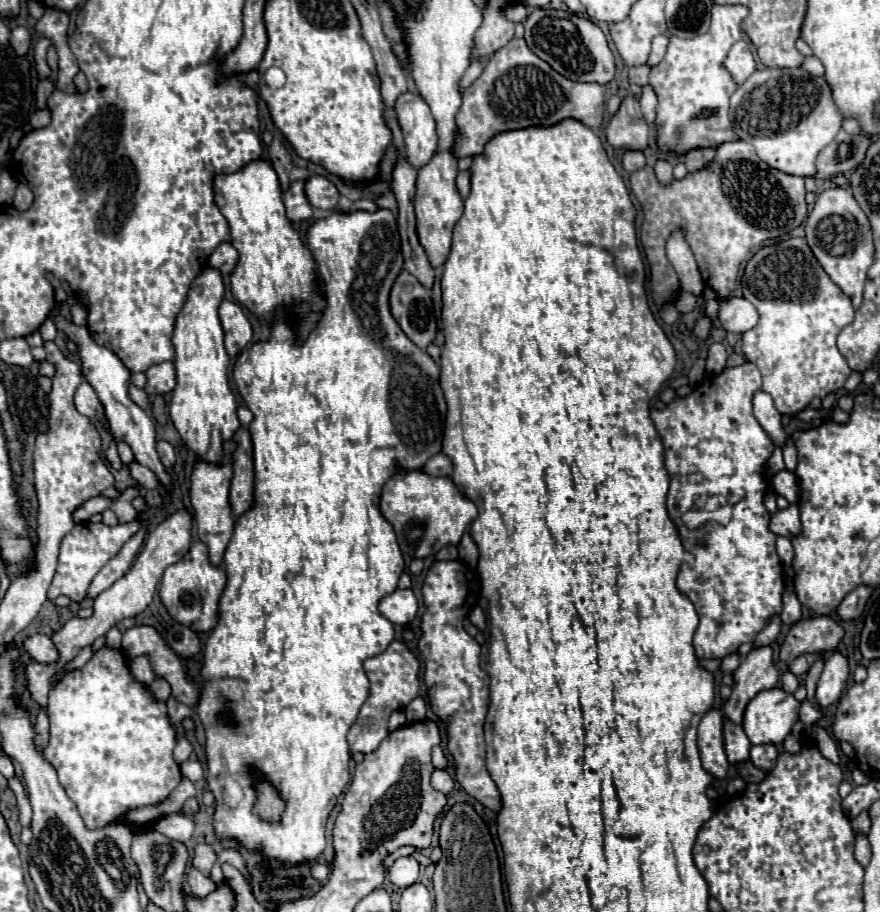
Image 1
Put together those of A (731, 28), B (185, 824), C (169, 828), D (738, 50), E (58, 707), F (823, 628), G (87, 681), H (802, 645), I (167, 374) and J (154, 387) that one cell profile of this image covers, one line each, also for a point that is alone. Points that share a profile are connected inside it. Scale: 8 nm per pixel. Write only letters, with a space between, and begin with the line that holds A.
A
B C
D
E G
F H
I J

